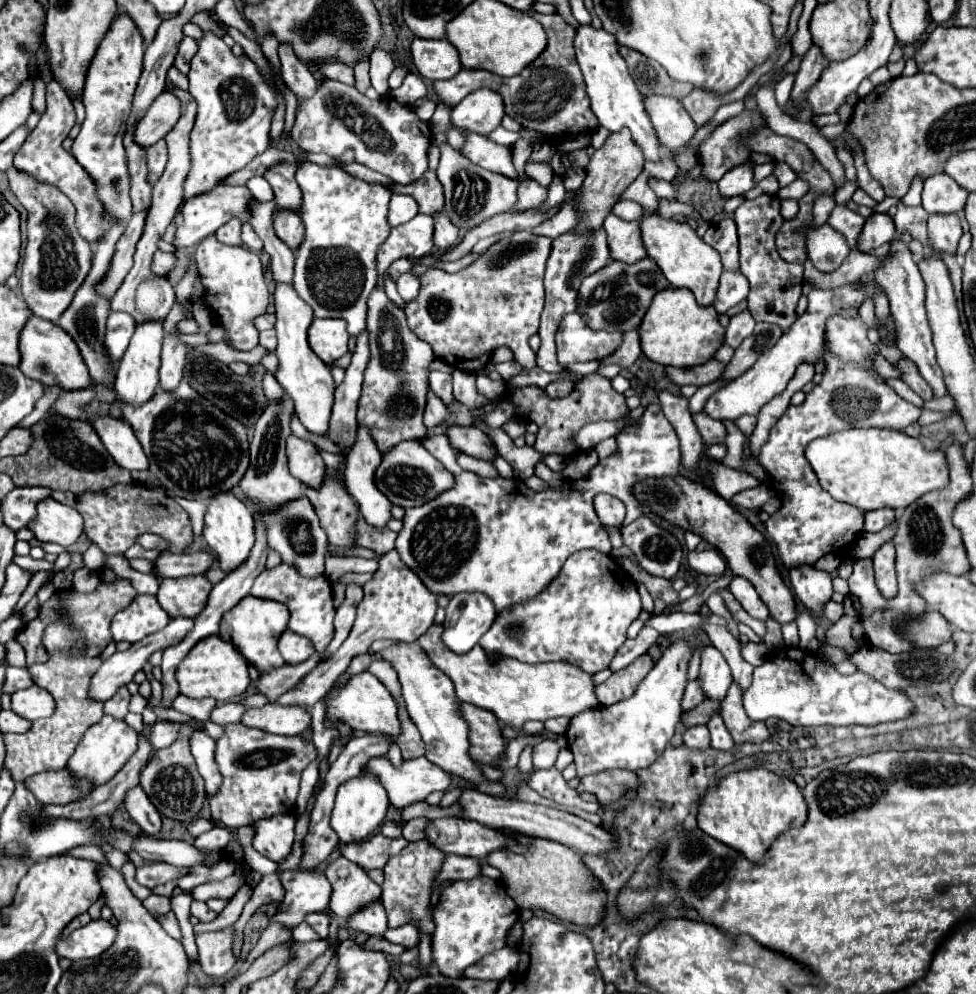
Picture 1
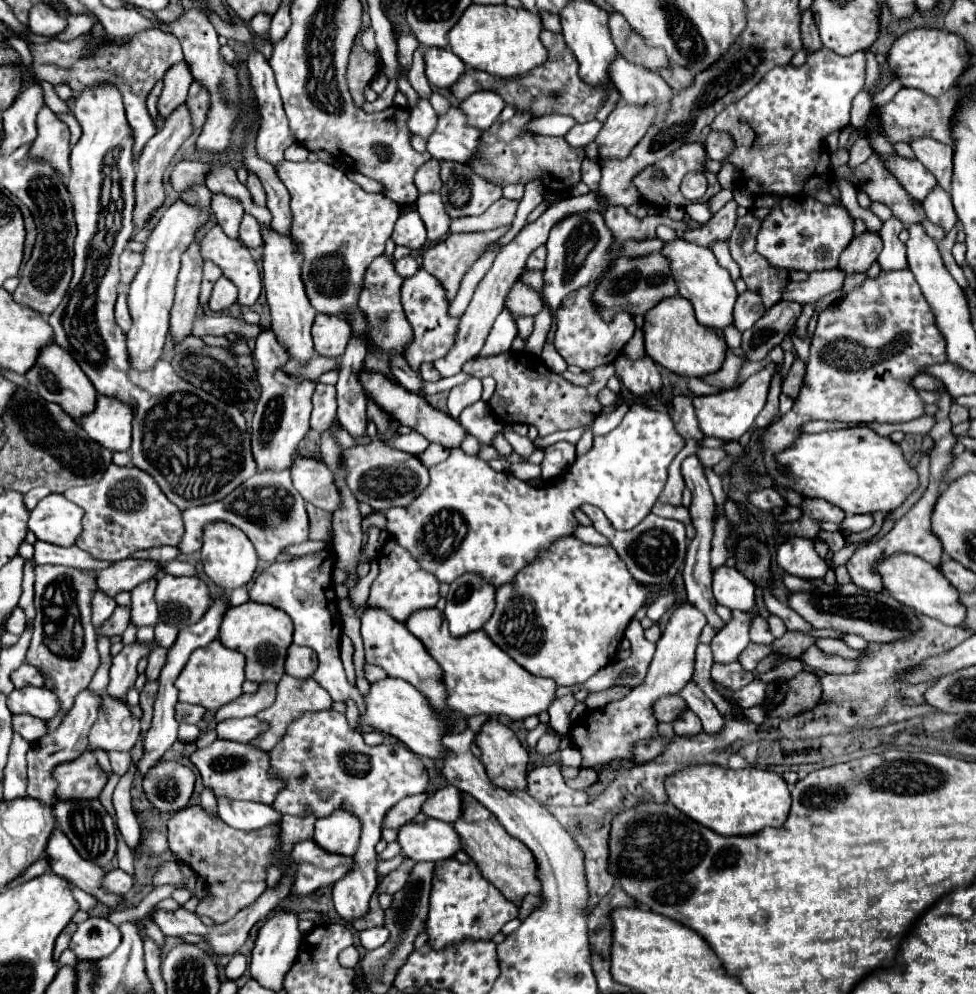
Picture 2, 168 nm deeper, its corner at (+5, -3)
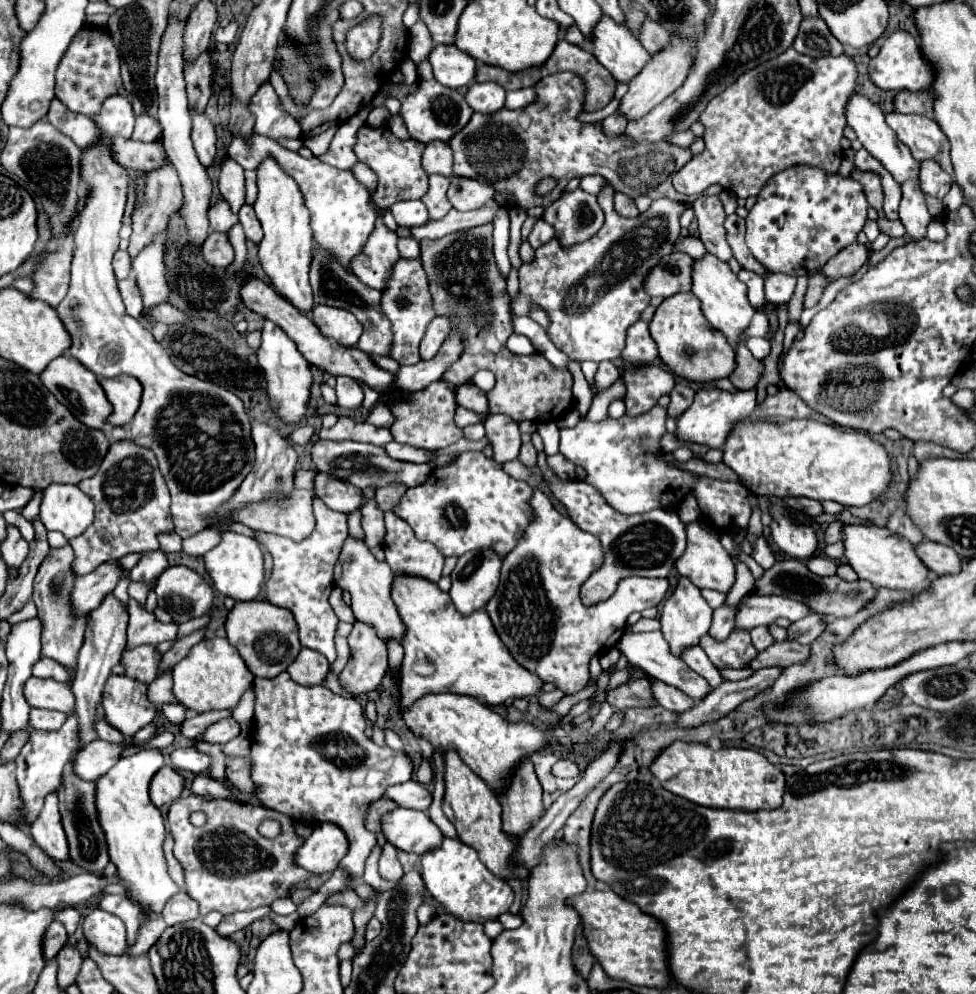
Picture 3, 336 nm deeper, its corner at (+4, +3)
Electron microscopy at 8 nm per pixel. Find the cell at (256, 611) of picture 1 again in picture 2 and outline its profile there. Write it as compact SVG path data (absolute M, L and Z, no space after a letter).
M246 602L242 606L232 606L224 614L220 626L220 642L226 648L238 650L246 656L246 680L262 682L280 682L284 676L284 660L288 646L292 644L292 622L290 616L274 606Z

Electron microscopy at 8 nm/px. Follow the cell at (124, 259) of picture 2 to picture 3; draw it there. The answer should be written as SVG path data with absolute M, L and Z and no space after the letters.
M117 250L115 252L113 270L115 270L117 280L123 280L123 278L129 276L129 272L131 272L131 258L129 258L129 252L127 250Z

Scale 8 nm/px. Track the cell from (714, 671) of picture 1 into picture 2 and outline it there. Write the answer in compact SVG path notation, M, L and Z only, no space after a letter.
M758 606L746 614L742 610L732 610L732 620L724 624L724 628L714 636L712 640L712 650L714 650L714 662L720 664L728 664L734 662L738 658L738 654L748 646L750 638L748 638L748 630L750 630L750 622L758 616Z

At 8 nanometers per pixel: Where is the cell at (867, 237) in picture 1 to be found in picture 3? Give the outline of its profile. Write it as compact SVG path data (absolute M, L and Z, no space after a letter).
M853 242L823 266L823 274L829 280L837 280L837 278L843 278L843 276L853 276L867 262L869 254L871 254L869 244Z

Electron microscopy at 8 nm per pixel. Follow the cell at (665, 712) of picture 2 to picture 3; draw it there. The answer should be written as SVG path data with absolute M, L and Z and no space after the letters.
M647 678L635 680L635 682L627 682L627 684L619 686L617 690L607 694L607 702L611 706L615 706L617 710L653 708L653 706L657 706L657 702L653 698L653 684Z

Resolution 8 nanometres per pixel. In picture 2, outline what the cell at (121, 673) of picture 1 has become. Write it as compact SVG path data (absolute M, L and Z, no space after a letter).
M82 690L72 708L64 714L60 726L52 732L52 734L46 734L44 738L40 738L38 742L32 742L28 754L26 754L26 760L28 760L28 788L26 788L26 794L30 798L38 798L40 802L46 802L48 806L54 806L56 804L56 780L52 776L54 768L62 762L70 762L70 760L76 760L86 748L88 748L88 732L90 732L90 726L94 724L94 720L98 718L98 708L100 708L100 698L90 694L88 690Z

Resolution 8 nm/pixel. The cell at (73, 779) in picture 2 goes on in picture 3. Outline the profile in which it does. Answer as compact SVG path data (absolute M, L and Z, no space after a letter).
M93 740L81 748L73 762L73 772L83 780L97 780L107 774L119 760L123 746Z

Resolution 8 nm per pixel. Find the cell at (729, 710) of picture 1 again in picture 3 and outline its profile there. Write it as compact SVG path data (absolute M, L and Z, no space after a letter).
M731 632L723 644L711 640L711 636L705 634L699 646L719 668L747 668L747 664L757 658L757 650L751 644L749 632Z

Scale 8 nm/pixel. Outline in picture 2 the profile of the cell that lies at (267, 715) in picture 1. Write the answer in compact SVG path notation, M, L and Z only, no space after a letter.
M250 716L250 718L234 718L234 720L218 722L216 724L216 734L222 740L250 742L260 732L264 732L266 728L268 728L268 722L260 722L256 716Z

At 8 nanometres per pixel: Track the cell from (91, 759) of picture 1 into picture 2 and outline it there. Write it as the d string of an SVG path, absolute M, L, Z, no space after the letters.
M108 692L102 694L102 704L98 710L98 720L90 730L88 752L102 748L106 752L130 752L140 738L140 720L132 716L128 704L118 698L110 698Z

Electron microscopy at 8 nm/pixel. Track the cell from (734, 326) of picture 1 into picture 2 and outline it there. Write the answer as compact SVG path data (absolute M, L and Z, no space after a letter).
M746 290L736 300L736 306L734 306L734 326L738 330L748 330L764 312L766 312L766 308L762 306L762 298L758 298L758 294Z

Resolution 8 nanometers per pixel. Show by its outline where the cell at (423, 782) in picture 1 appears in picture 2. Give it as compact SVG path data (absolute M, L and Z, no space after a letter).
M322 710L322 712L304 712L300 718L292 720L286 728L284 738L268 752L270 756L270 774L280 778L284 782L284 788L278 792L276 800L272 802L274 810L280 814L292 814L292 816L306 816L312 814L314 818L324 818L336 810L346 810L354 816L358 816L362 824L362 836L360 846L354 854L354 862L344 878L334 882L332 886L332 898L338 914L350 922L352 918L360 918L368 912L370 896L376 890L376 842L380 840L380 824L384 820L384 814L402 798L412 794L422 794L428 784L428 774L422 764L422 760L412 754L404 744L380 744L380 746L368 746L362 740L362 734L354 728L350 728L344 714L336 710Z

